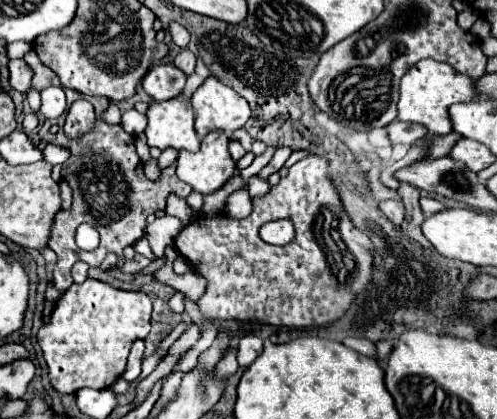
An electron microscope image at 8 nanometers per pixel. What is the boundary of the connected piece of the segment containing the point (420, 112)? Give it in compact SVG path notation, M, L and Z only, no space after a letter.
M434 59L418 61L400 83L400 101L398 101L398 119L424 125L430 135L446 135L452 131L452 121L448 115L448 107L454 103L478 101L478 91L474 87L474 79L460 75L448 63L438 63Z

